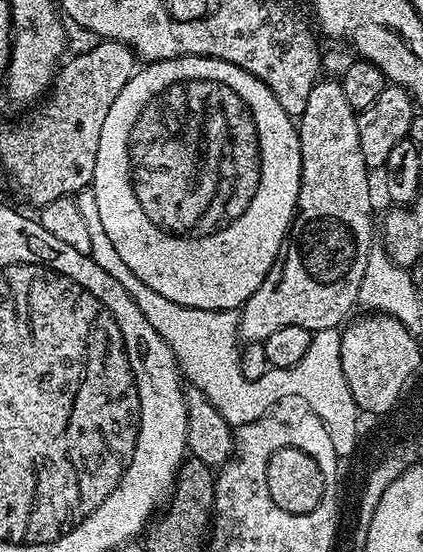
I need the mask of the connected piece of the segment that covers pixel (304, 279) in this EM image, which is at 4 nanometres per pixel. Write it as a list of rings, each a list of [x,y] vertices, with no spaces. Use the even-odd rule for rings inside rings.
[[[317,79],[314,90],[310,90],[310,98],[306,101],[306,110],[302,110],[298,117],[302,178],[296,216],[292,219],[286,247],[278,263],[270,266],[270,274],[266,274],[262,286],[258,286],[254,294],[250,294],[250,298],[238,312],[239,337],[247,343],[263,343],[270,334],[275,334],[285,326],[302,326],[313,334],[327,328],[339,329],[353,315],[352,308],[357,307],[358,286],[362,286],[366,258],[374,247],[372,188],[368,185],[370,170],[362,158],[362,146],[358,143],[357,115],[350,102],[346,102],[346,94],[342,94],[339,79]]]

